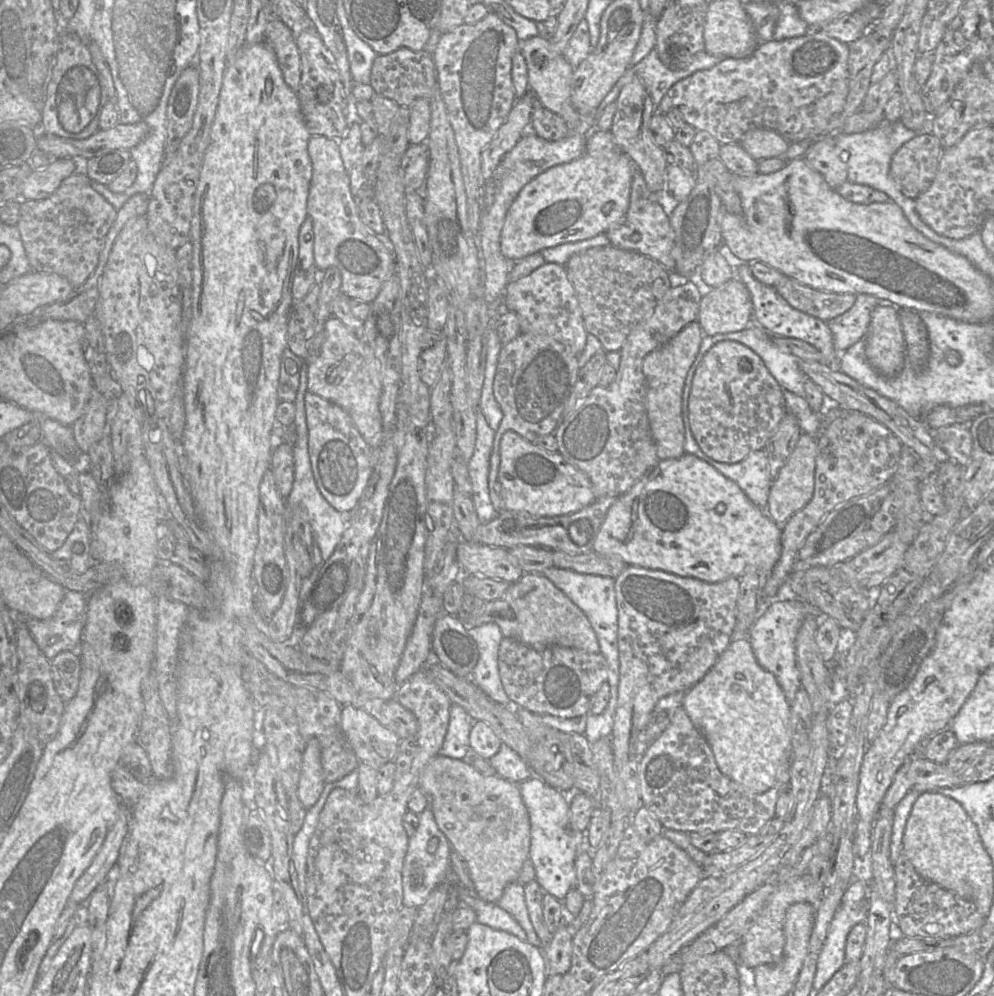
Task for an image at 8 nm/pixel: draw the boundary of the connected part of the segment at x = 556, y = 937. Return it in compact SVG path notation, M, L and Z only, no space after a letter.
M562 922L544 948L547 977L564 974L571 965L574 930Z

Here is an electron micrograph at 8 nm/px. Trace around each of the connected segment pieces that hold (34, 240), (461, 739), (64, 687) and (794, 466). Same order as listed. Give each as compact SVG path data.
M82 170L65 178L47 198L20 200L16 224L31 265L42 274L59 275L77 288L94 272L105 237L117 216L117 210L90 186Z
M458 704L450 707L450 719L443 745L438 755L463 759L471 751L469 734L472 719Z
M63 651L52 659L51 674L55 689L64 702L71 700L77 693L81 673L80 654Z
M803 433L798 443L772 482L765 512L777 524L783 525L811 500L815 488L817 435Z

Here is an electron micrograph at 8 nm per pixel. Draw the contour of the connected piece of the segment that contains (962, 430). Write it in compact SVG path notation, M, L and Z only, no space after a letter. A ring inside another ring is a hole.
M968 425L942 427L932 432L943 457L966 466L971 459L972 438Z

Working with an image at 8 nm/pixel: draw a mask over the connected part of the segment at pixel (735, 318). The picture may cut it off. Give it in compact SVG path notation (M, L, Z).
M734 277L726 284L708 289L702 296L697 322L705 336L739 332L753 323L751 295Z

